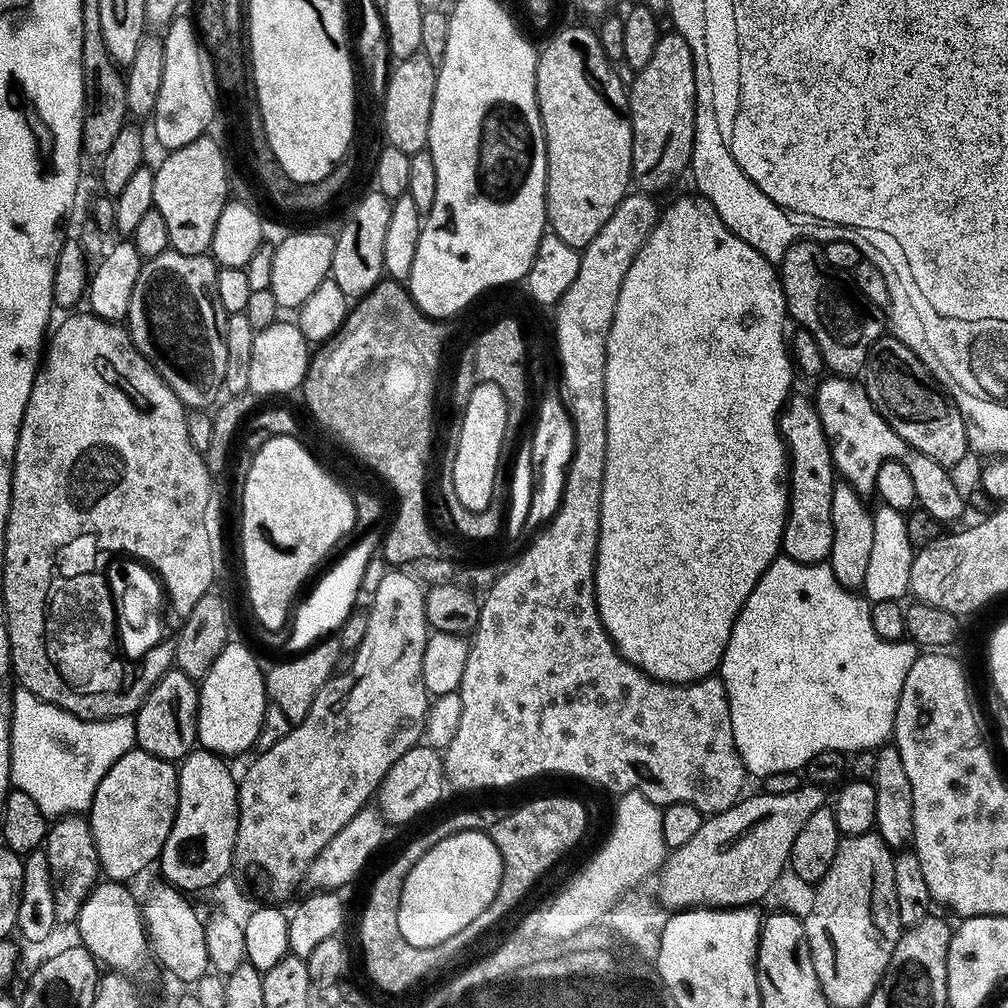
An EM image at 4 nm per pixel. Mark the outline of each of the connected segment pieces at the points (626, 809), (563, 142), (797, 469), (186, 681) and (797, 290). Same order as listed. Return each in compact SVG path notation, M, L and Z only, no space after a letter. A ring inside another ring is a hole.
M625 792L617 800L620 801L612 816L612 829L602 850L546 908L534 910L523 918L520 924L521 941L539 939L563 942L587 926L592 926L602 912L609 910L624 896L623 892L642 883L651 872L652 875L659 873L666 859L661 809L641 792Z
M564 28L538 52L534 95L538 102L540 121L546 146L546 194L544 208L548 212L547 227L566 246L583 250L610 222L614 210L630 192L632 176L632 121L624 107L628 103L626 84L620 81L613 61L606 58L600 37L588 28Z
M795 396L783 405L778 416L778 427L790 461L788 519L784 521L782 552L787 559L799 564L822 564L831 554L834 542L834 518L830 518L830 506L838 473L832 464L832 448L822 430L815 403Z
M170 670L150 690L134 714L136 743L141 750L163 760L179 762L197 747L196 715L200 709L197 681L178 670Z
M797 240L791 244L784 257L778 261L778 271L787 315L791 319L793 316L799 327L814 334L822 350L825 369L845 378L859 377L874 342L882 335L880 316L876 313L879 311L859 299L851 300L844 293L840 285L841 277L830 266L830 262L826 262L824 245L815 240Z

